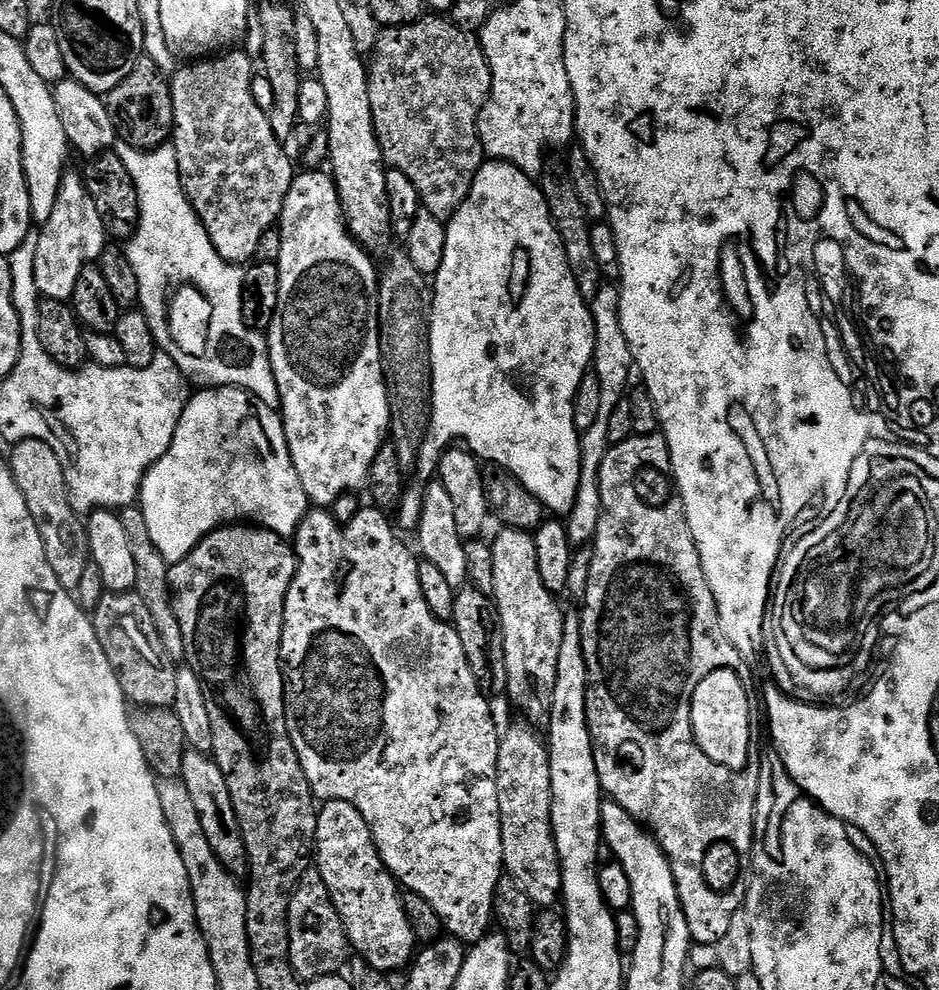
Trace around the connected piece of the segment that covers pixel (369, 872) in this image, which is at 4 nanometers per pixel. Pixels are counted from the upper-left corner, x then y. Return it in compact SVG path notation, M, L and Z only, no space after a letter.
M327 800L319 807L314 864L342 918L353 951L382 973L405 969L415 955L416 938L398 896L400 888L381 860L369 824L350 802Z

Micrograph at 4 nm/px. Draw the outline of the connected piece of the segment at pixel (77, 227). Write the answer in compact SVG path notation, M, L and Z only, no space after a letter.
M65 171L54 211L39 229L40 237L34 254L34 282L38 282L41 297L46 300L71 301L78 274L82 274L84 268L95 265L106 247L101 215L87 192L84 177L79 171L72 171Z

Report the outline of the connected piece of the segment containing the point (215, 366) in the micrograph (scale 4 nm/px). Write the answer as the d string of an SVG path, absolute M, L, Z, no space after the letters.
M171 143L151 150L125 147L122 156L130 162L140 207L140 220L136 232L127 241L126 251L130 266L134 266L134 274L138 274L139 307L150 322L157 349L175 362L185 380L193 385L200 384L196 386L201 389L242 388L257 396L266 406L279 409L280 391L270 366L268 337L246 326L242 318L244 272L235 264L227 264L214 250L210 234L206 234L198 214L182 190L175 148Z

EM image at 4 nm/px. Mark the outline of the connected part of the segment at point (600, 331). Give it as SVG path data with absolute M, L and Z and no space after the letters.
M601 283L599 290L590 302L592 321L594 322L594 354L591 371L598 378L598 386L602 386L602 407L598 409L598 418L588 432L583 433L580 442L580 481L578 482L578 498L572 511L567 513L566 527L568 537L573 546L587 545L598 530L598 518L602 510L602 494L600 493L600 471L602 458L609 450L608 427L610 414L620 400L625 399L628 379L634 376L634 365L630 354L630 342L626 342L626 334L622 334L620 321L620 289L615 283Z

